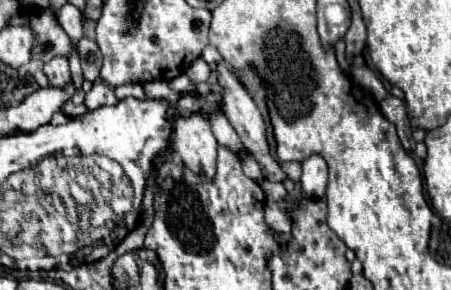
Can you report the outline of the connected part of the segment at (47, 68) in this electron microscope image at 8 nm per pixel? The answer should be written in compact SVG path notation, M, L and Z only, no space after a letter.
M53 58L43 66L45 76L49 78L49 84L55 88L67 88L67 84L71 82L71 72L69 72L69 62L67 58Z

